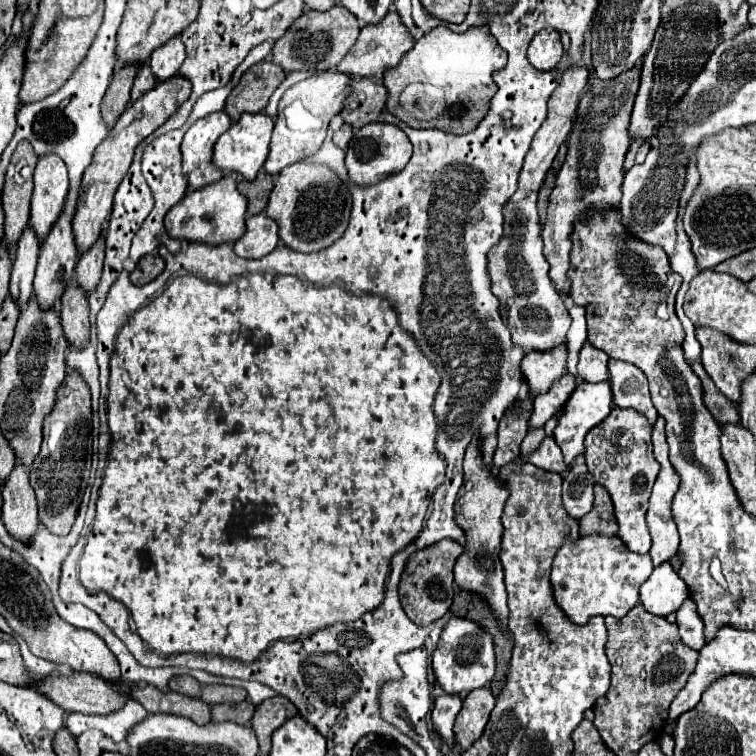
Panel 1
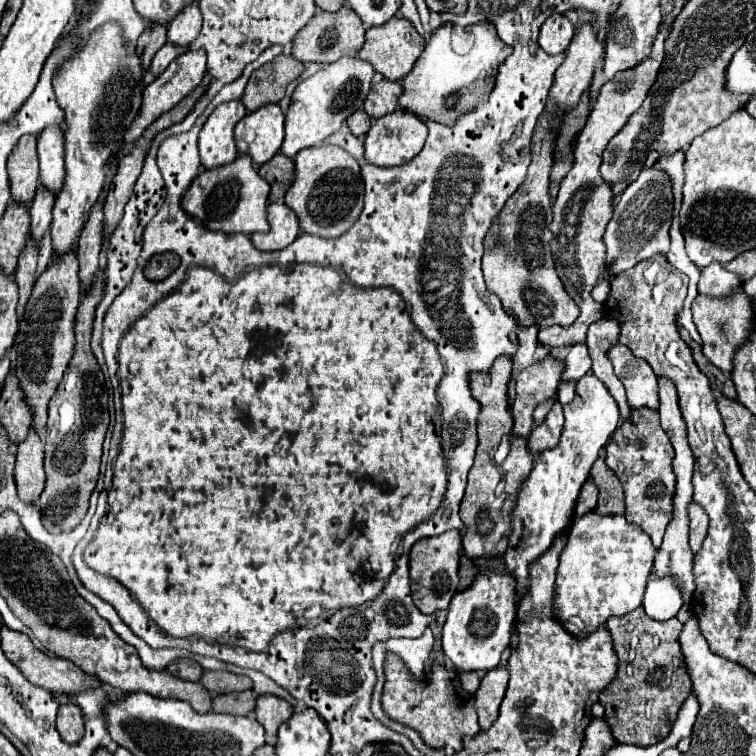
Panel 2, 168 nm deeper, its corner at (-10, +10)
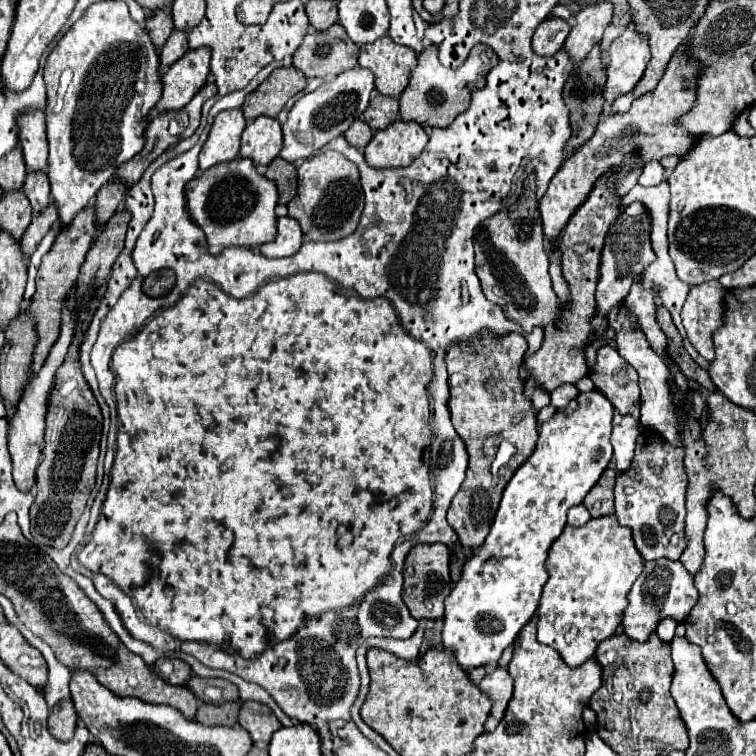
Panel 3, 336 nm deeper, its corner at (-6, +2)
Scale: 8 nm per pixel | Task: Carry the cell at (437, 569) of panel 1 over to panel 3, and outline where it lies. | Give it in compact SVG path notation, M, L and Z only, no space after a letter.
M426 544L426 546L414 546L410 554L406 556L404 564L404 602L410 610L410 614L416 620L422 618L442 618L444 614L444 600L450 594L452 582L448 574L450 564L450 552L444 544Z

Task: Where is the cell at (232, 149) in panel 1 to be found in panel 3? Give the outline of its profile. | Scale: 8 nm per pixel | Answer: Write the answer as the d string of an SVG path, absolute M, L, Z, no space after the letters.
M260 116L242 132L240 158L250 158L254 166L268 166L282 148L282 128L276 118Z

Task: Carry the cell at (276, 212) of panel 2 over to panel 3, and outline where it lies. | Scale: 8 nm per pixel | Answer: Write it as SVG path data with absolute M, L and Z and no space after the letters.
M278 218L278 234L276 240L262 244L260 246L260 254L266 258L284 258L284 256L292 256L294 252L298 252L302 246L302 230L300 224L290 218Z

